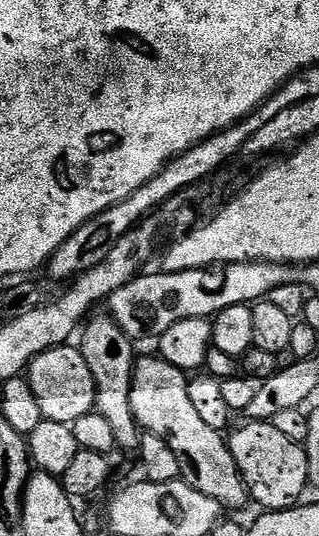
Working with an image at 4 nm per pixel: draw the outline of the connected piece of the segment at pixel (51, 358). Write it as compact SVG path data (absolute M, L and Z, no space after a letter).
M69 344L59 349L44 351L30 363L28 380L32 395L36 395L36 403L40 403L40 411L47 421L73 425L80 415L95 412L96 387L92 379L92 371L88 371L88 363L84 363L81 348L70 349Z

